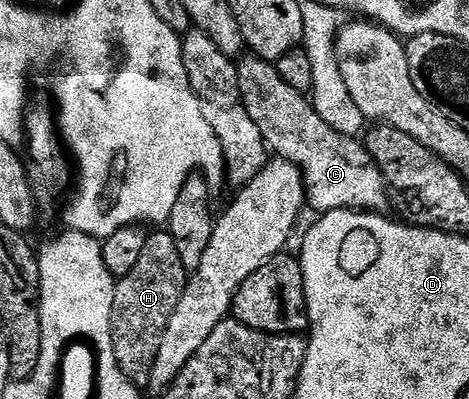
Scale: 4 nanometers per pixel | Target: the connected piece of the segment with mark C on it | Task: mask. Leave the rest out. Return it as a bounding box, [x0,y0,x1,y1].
[237,57,389,213]

